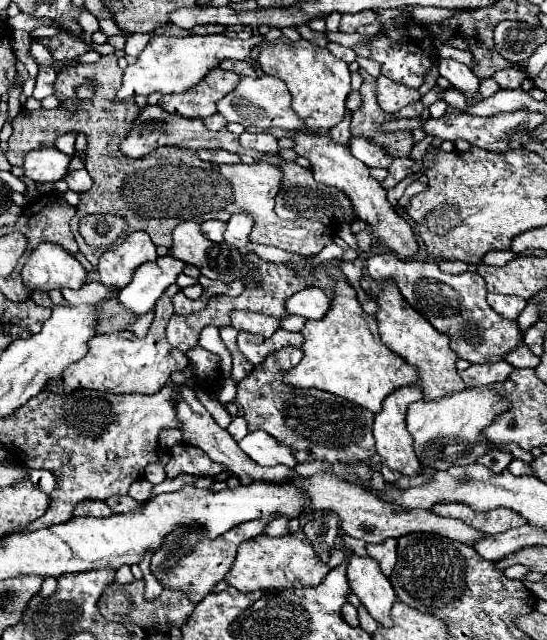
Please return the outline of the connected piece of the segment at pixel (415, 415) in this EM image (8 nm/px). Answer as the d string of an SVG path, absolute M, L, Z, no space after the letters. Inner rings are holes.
M488 386L466 388L434 402L418 400L410 404L406 422L408 432L414 438L414 450L420 464L430 470L446 470L450 466L474 464L482 454L488 452L488 444L482 438L482 430L490 426L492 420L506 408L508 404Z

